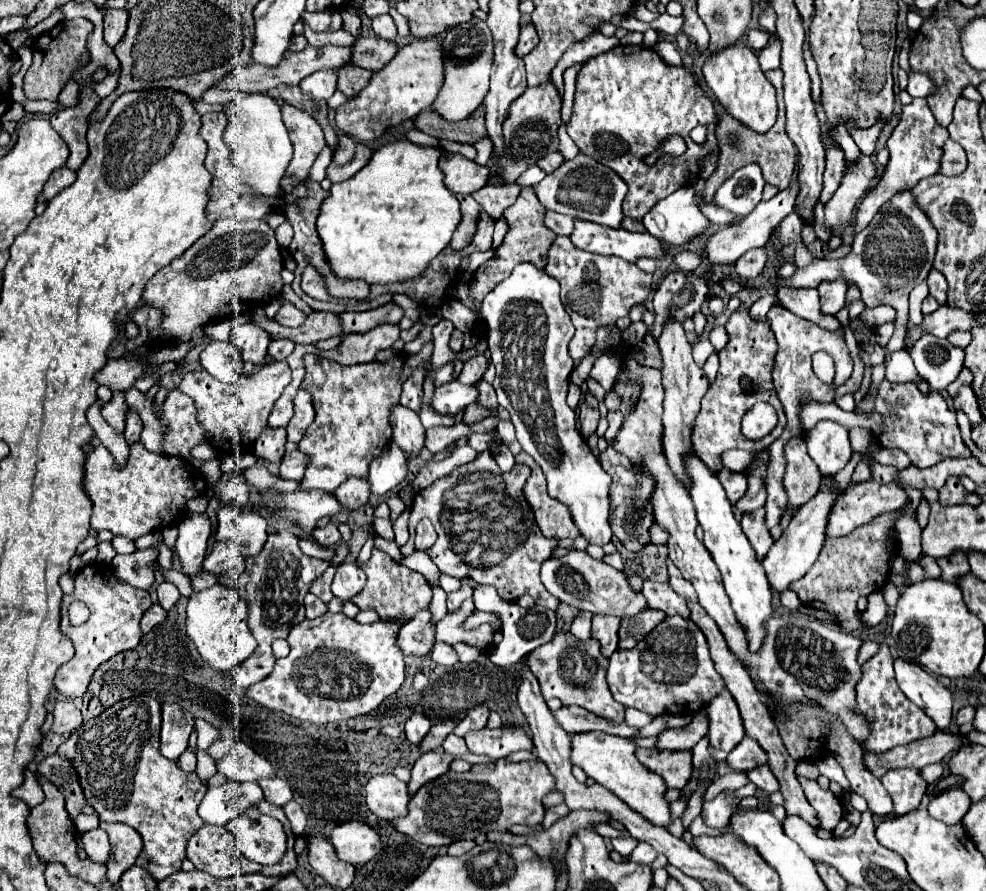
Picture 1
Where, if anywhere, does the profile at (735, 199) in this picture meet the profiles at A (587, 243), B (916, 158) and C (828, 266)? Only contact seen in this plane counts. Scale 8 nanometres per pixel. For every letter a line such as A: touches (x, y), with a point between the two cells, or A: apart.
A: apart
B: apart
C: apart

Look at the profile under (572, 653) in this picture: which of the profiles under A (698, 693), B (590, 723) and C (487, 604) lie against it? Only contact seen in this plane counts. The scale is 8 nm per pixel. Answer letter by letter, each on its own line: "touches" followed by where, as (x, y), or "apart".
A: touches (609, 687)
B: touches (593, 713)
C: touches (542, 644)

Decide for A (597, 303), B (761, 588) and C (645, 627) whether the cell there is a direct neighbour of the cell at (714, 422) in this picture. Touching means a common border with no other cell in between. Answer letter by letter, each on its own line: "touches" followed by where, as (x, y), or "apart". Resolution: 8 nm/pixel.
A: apart
B: touches (703, 461)
C: apart

